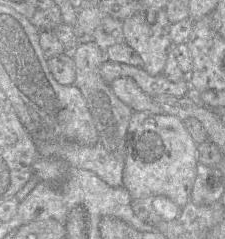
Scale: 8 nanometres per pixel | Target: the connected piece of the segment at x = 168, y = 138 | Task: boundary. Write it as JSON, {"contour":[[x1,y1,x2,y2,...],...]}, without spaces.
{"contour":[[133,112,126,136,123,186,132,200,165,196,183,208,191,200,198,165,198,145,179,118]]}

